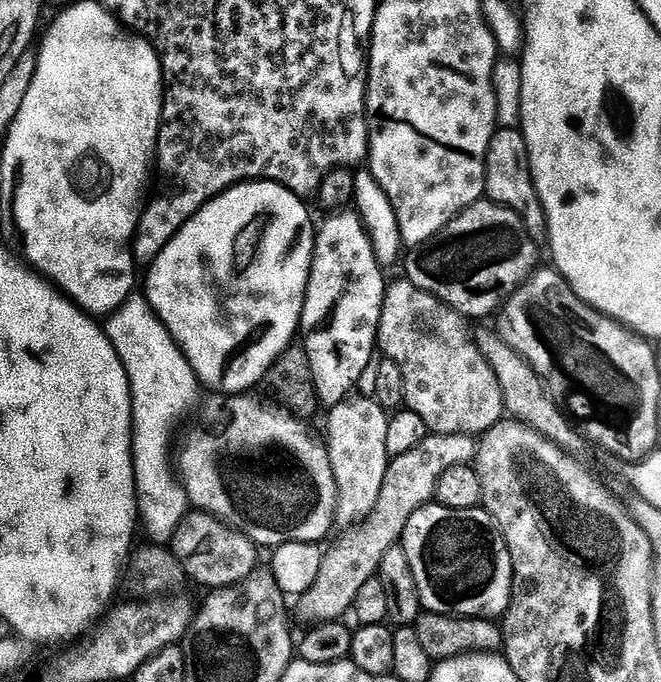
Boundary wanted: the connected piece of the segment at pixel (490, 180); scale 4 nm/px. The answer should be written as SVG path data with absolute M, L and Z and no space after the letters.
M497 127L486 154L486 174L484 175L484 190L487 199L494 204L501 204L503 208L514 210L518 218L532 235L532 243L544 246L548 243L548 219L544 213L542 202L538 198L538 190L534 186L534 178L528 161L526 138L519 127Z

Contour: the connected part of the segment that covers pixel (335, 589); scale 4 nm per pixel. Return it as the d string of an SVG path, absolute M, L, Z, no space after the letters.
M429 433L424 437L424 440L414 446L412 450L408 450L402 455L394 456L388 465L386 481L383 483L382 494L379 495L379 500L376 503L375 510L370 515L363 519L358 525L349 525L342 534L340 540L332 548L325 551L322 562L322 567L318 572L316 580L322 580L322 594L328 596L308 595L299 604L299 618L306 622L305 624L313 623L333 623L339 621L347 611L355 605L357 591L361 589L364 582L368 581L372 576L379 573L380 564L387 550L396 543L401 541L406 522L420 508L423 508L427 503L431 503L437 495L438 485L441 478L452 468L458 465L469 465L475 461L478 453L477 439L469 433L460 433L458 435L442 435L440 433Z

